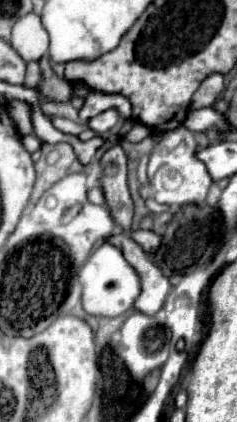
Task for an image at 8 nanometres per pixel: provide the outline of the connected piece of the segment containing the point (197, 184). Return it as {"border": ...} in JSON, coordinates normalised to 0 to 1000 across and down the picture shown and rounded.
{"border":[[[755,299],[738,308],[688,313],[679,332],[654,341],[629,389],[620,389],[620,460],[646,464],[671,483],[806,483],[806,479],[865,479],[865,464],[882,455],[882,441],[899,436],[865,389],[814,370],[831,360],[831,332],[806,308],[781,299]]]}

